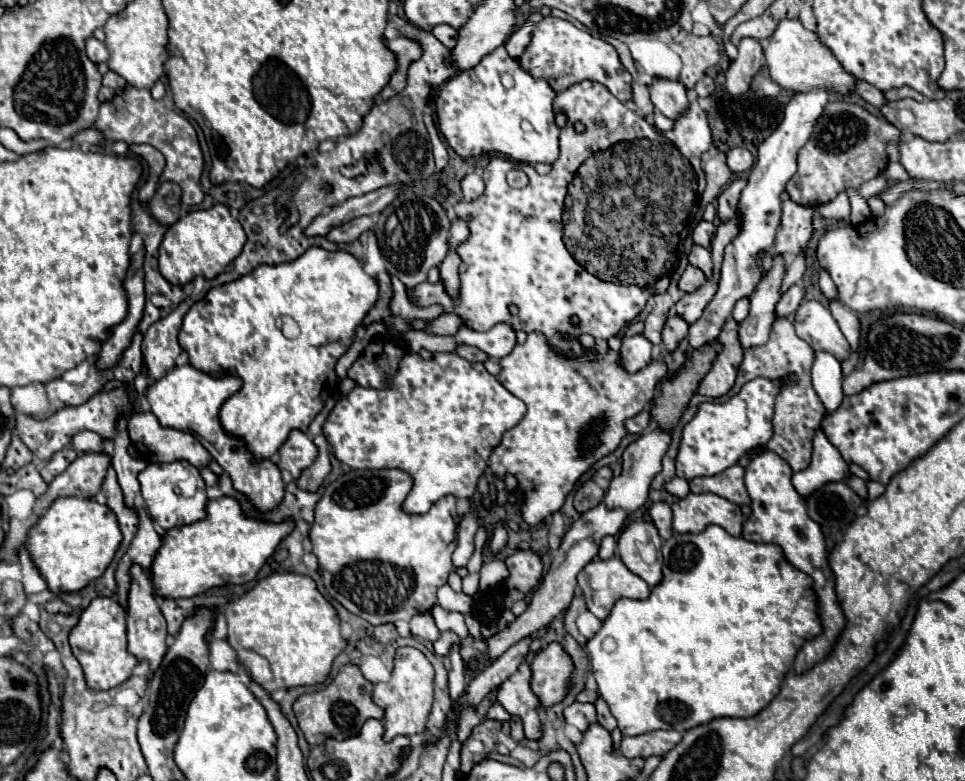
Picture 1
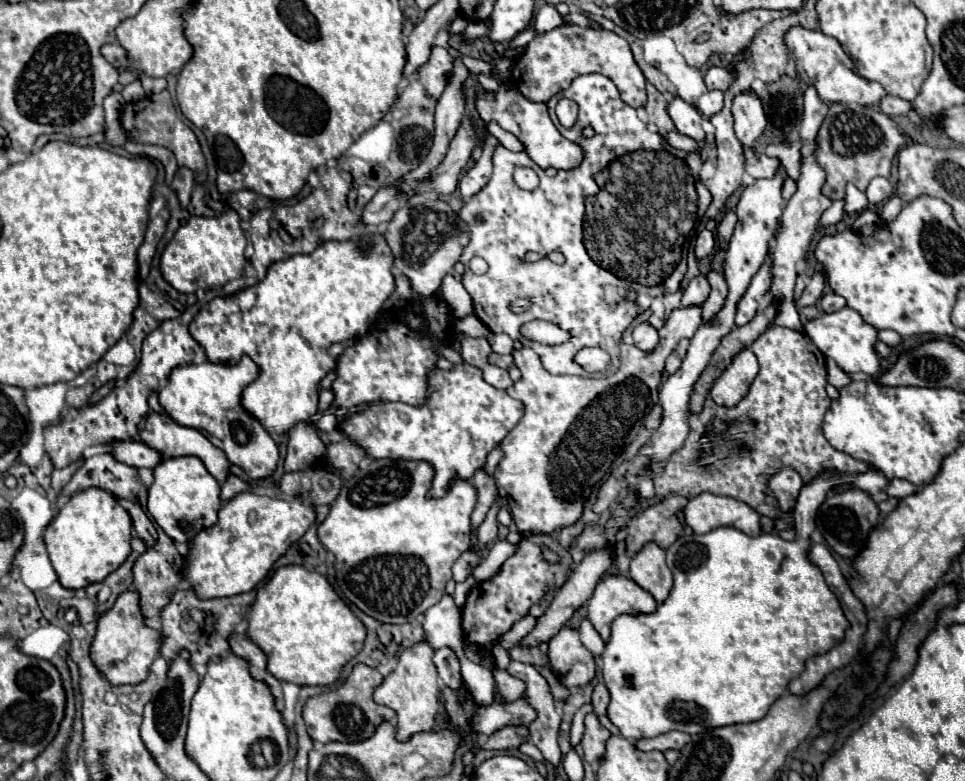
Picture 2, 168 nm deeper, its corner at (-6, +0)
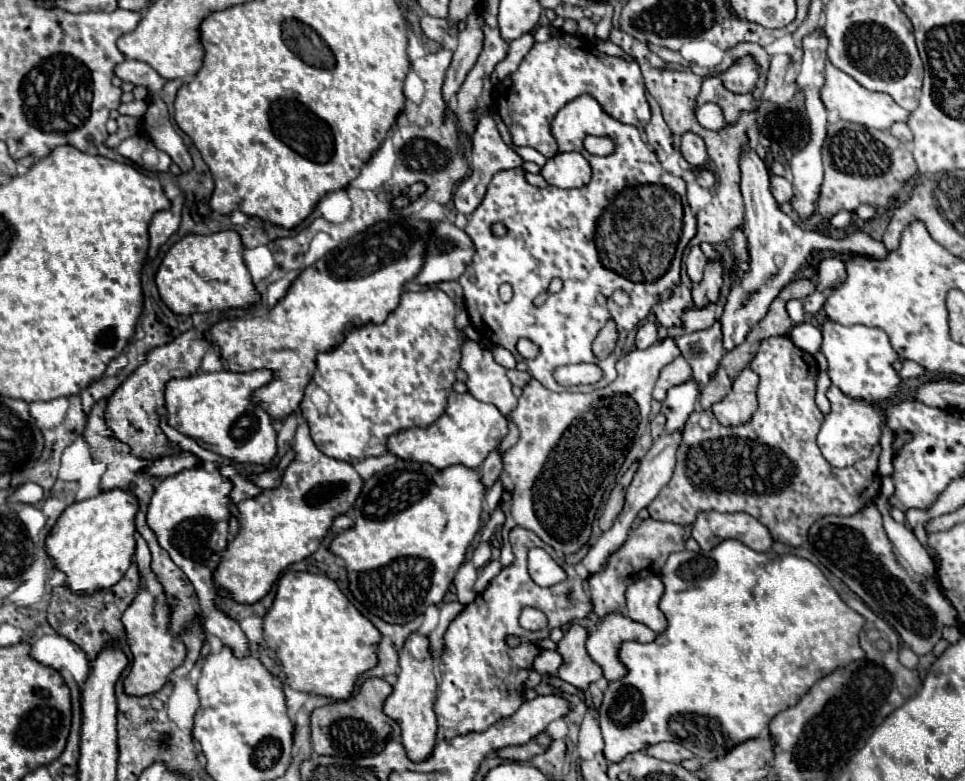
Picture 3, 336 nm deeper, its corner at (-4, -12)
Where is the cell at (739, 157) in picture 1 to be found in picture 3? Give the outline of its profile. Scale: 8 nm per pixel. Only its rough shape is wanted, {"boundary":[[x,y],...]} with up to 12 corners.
{"boundary":[[784,176],[770,178],[770,190],[778,204],[790,202],[794,186]]}

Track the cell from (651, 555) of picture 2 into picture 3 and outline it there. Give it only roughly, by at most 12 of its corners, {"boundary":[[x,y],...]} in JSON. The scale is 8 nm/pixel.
{"boundary":[[648,576],[626,590],[626,616],[656,634],[668,626],[658,604],[660,576]]}

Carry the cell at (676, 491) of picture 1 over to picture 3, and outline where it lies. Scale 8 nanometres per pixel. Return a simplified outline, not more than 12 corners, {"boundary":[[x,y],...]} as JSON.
{"boundary":[[642,520],[588,576],[594,614],[626,612],[626,588],[684,550],[684,528]]}

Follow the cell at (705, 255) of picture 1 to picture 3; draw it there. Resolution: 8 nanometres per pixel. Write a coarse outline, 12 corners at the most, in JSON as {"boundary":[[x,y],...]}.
{"boundary":[[720,324],[676,340],[704,388],[724,356]]}

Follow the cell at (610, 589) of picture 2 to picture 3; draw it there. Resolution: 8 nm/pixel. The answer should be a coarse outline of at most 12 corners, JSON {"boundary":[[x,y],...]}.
{"boundary":[[624,614],[602,618],[586,640],[608,682],[628,672],[622,642],[654,642],[656,632]]}

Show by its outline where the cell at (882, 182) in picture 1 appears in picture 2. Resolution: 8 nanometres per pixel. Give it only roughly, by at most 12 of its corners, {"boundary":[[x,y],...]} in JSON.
{"boundary":[[854,184],[846,186],[844,212],[858,214],[868,208],[868,198]]}

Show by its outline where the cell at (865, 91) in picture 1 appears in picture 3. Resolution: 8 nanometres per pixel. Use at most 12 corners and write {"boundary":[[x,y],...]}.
{"boundary":[[894,124],[890,134],[900,142],[912,142],[906,124]]}

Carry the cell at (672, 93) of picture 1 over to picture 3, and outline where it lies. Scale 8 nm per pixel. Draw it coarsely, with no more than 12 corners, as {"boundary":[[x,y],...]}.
{"boundary":[[686,132],[680,152],[690,166],[706,162],[706,144],[700,136]]}

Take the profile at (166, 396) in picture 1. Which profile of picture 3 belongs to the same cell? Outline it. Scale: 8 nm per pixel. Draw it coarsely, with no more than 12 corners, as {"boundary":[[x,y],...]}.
{"boundary":[[270,370],[166,384],[168,424],[240,464],[272,466],[254,392]]}

